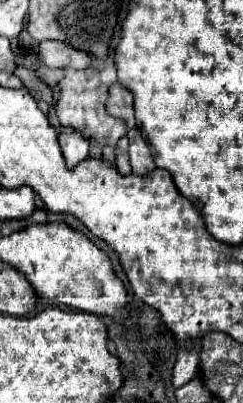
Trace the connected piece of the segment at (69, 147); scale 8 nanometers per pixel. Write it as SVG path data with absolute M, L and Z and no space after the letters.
M65 132L61 134L61 152L65 156L67 168L75 168L79 162L83 162L89 154L89 142L79 132Z

